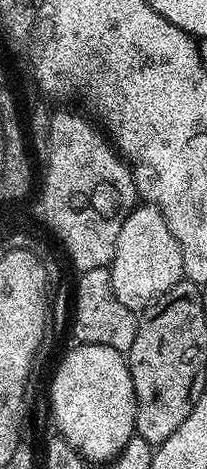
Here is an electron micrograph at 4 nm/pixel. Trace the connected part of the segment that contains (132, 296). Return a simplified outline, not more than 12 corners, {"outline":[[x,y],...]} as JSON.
{"outline":[[159,208],[122,222],[110,271],[134,313],[185,279]]}

